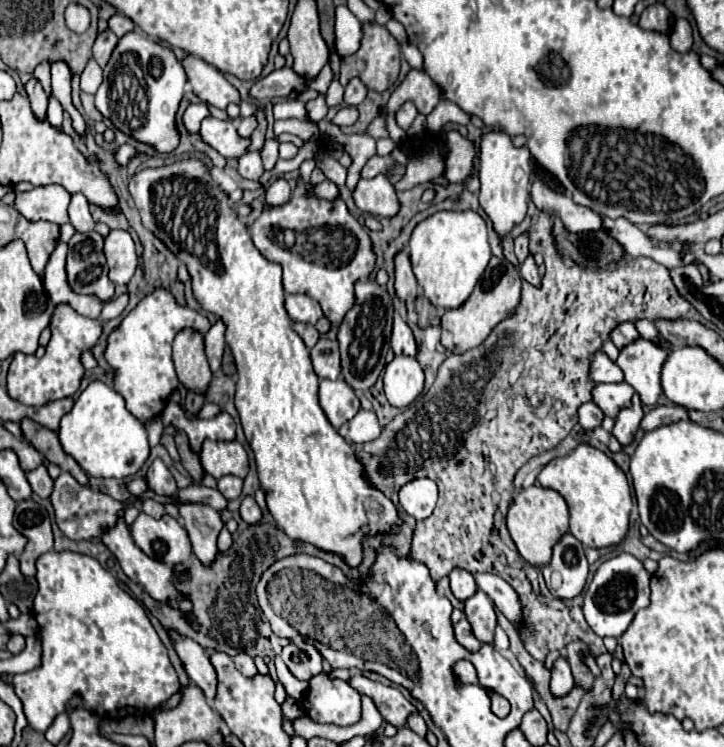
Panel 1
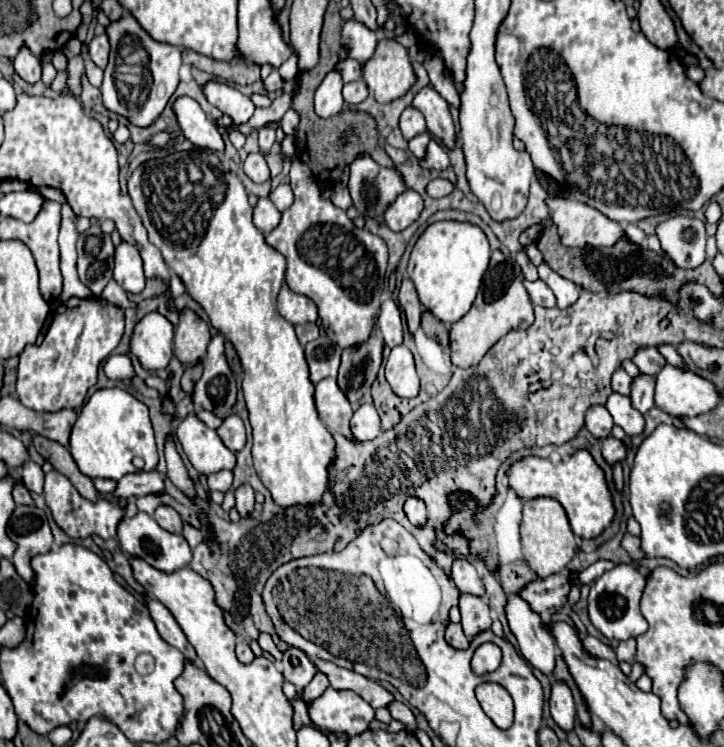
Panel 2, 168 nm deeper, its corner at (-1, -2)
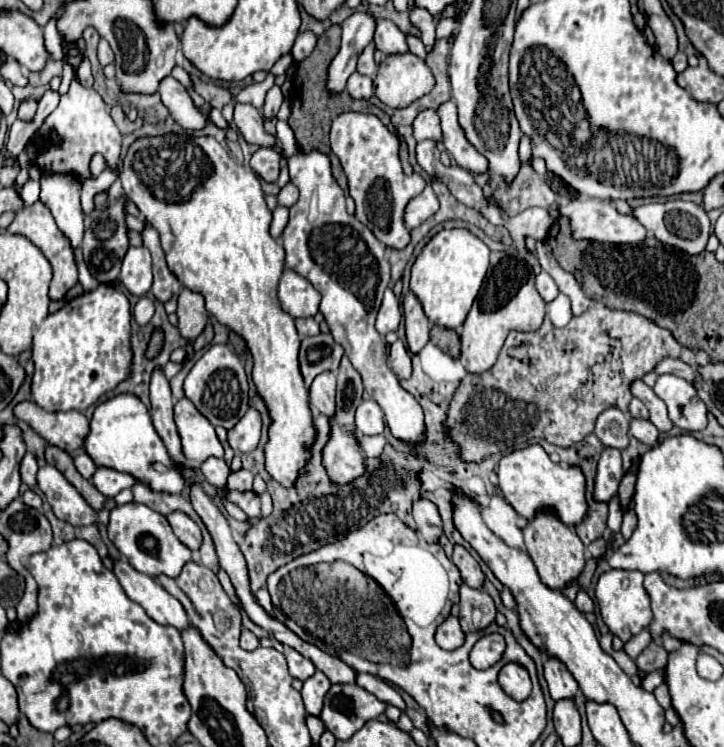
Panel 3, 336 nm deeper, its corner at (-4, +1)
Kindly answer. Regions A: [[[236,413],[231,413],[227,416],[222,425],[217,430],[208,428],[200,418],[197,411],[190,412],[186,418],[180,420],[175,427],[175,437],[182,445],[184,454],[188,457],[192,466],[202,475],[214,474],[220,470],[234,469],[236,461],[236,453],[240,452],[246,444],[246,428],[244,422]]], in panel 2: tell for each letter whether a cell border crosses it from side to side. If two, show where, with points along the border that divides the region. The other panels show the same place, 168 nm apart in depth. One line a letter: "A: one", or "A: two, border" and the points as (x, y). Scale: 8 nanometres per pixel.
A: two, border (217, 430), (216, 433), (221, 441), (235, 453)

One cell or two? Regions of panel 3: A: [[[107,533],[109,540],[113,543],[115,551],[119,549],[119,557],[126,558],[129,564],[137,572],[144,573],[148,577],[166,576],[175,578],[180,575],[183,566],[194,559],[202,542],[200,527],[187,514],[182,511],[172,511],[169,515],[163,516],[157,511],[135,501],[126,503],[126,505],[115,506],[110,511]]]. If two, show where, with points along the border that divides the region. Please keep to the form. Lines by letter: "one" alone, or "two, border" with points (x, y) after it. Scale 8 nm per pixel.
A: two, border (166, 516), (165, 518), (172, 532), (193, 554)

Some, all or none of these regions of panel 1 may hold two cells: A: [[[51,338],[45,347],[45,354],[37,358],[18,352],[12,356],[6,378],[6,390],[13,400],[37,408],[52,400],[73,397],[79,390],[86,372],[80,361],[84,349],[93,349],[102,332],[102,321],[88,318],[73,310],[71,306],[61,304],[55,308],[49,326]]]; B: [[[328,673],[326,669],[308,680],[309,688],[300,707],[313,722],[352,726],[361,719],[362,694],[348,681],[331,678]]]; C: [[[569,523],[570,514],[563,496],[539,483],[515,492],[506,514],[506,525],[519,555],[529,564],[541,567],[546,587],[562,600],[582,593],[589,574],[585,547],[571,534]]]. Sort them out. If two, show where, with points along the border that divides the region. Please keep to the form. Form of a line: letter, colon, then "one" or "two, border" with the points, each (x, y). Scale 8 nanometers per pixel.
A: one
B: one
C: two, border (568, 531), (552, 546), (549, 561), (541, 567)

